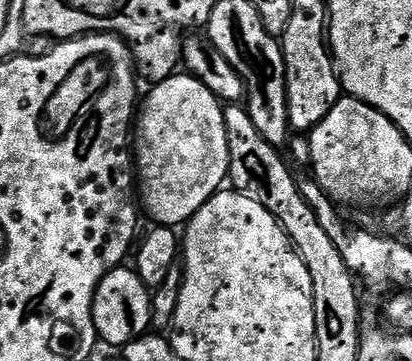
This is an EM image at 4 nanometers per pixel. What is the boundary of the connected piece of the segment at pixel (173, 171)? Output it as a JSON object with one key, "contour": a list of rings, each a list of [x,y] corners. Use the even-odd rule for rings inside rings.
{"contour":[[[176,73],[171,75],[165,81],[154,84],[150,89],[152,91],[148,93],[147,100],[145,100],[145,95],[141,106],[138,108],[137,122],[133,127],[133,162],[137,168],[137,191],[141,196],[141,207],[145,212],[146,218],[148,215],[149,218],[155,219],[151,221],[154,221],[156,224],[175,229],[178,228],[178,223],[179,226],[186,224],[188,219],[194,217],[197,213],[197,209],[201,209],[201,205],[205,205],[205,201],[212,199],[224,184],[228,182],[231,174],[231,154],[229,153],[229,137],[225,129],[225,117],[223,116],[225,107],[209,88],[196,79],[194,75],[188,73]]]}

